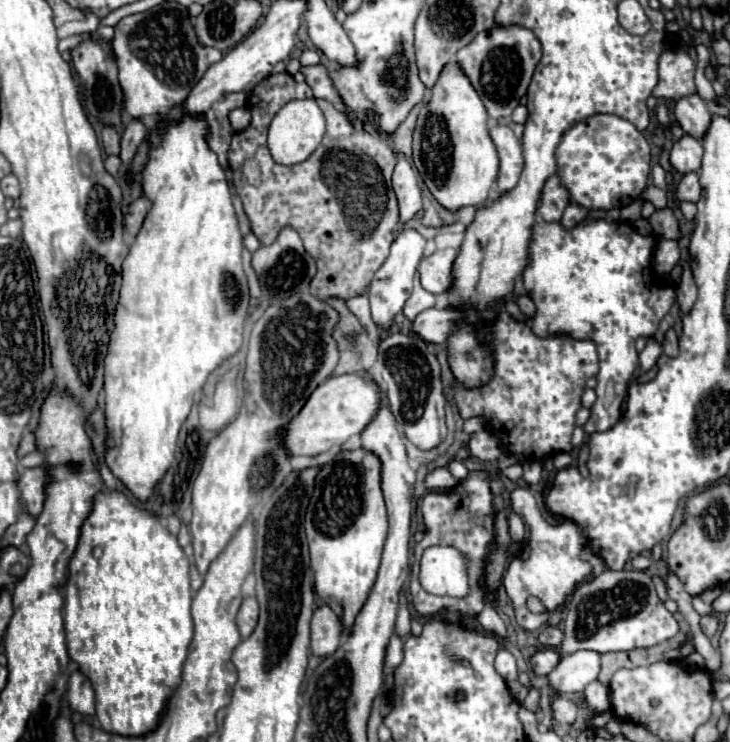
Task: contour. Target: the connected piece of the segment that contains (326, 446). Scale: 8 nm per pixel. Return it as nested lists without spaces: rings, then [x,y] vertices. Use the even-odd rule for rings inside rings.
[[[366,373],[340,375],[330,377],[314,393],[306,399],[302,413],[286,425],[286,449],[290,449],[290,457],[296,455],[320,455],[330,451],[334,445],[346,443],[352,435],[360,435],[360,431],[372,421],[380,407],[382,387]]]

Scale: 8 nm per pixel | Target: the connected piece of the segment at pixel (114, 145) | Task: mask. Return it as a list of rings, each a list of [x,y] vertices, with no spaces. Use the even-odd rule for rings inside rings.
[[[110,125],[102,127],[102,145],[104,145],[104,151],[108,155],[118,155],[120,153],[120,135],[116,133],[114,127],[110,127]]]

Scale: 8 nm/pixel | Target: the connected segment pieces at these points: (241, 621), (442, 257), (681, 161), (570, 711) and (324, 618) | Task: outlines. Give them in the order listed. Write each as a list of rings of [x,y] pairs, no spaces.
[[[246,597],[240,605],[238,619],[236,619],[240,635],[246,639],[254,631],[256,623],[258,623],[258,601],[256,601],[256,597]]]
[[[440,249],[420,261],[420,283],[426,291],[434,295],[442,295],[448,291],[452,283],[452,261],[456,259],[456,255],[456,249]]]
[[[684,135],[682,139],[678,139],[670,151],[670,165],[686,175],[686,173],[692,173],[692,171],[698,171],[700,169],[700,163],[702,163],[702,155],[704,155],[704,147],[702,147],[702,141],[696,139],[696,137],[690,137],[690,135]]]
[[[558,699],[558,703],[552,703],[552,715],[558,723],[574,723],[576,705],[568,699]]]
[[[322,605],[314,611],[312,623],[310,623],[310,649],[318,657],[332,655],[338,649],[338,643],[342,639],[342,623],[338,615],[328,607]]]

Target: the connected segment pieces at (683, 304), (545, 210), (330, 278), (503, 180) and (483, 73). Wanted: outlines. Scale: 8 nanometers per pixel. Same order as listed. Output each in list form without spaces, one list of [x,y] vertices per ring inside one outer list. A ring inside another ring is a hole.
[[[686,267],[684,273],[682,273],[680,287],[678,287],[678,305],[680,305],[680,311],[688,313],[692,309],[694,301],[696,301],[696,283],[692,279],[690,267]]]
[[[552,175],[542,191],[542,199],[538,205],[538,215],[544,221],[560,221],[564,209],[570,205],[568,189],[562,185],[558,175]]]
[[[276,73],[260,81],[246,101],[252,121],[244,131],[232,135],[228,163],[252,233],[260,243],[274,243],[280,229],[290,225],[298,231],[318,267],[310,281],[310,293],[320,299],[340,297],[348,301],[364,295],[400,231],[398,203],[390,181],[396,159],[380,137],[354,127],[332,103],[316,99],[328,123],[318,151],[298,165],[278,165],[266,147],[268,125],[286,103],[312,97],[308,83],[296,83],[290,73]],[[338,161],[342,161],[342,165],[338,165]]]
[[[494,125],[490,129],[490,137],[498,149],[498,159],[500,159],[496,183],[498,183],[498,189],[506,193],[512,187],[516,187],[518,177],[522,173],[522,165],[524,165],[522,147],[514,131],[508,125]]]
[[[494,27],[486,33],[478,33],[470,45],[462,47],[456,53],[456,61],[462,65],[464,73],[470,77],[474,89],[478,91],[482,103],[488,109],[488,115],[492,119],[510,117],[512,111],[518,107],[520,97],[526,95],[526,89],[530,85],[532,73],[542,57],[540,41],[536,35],[526,27]]]

